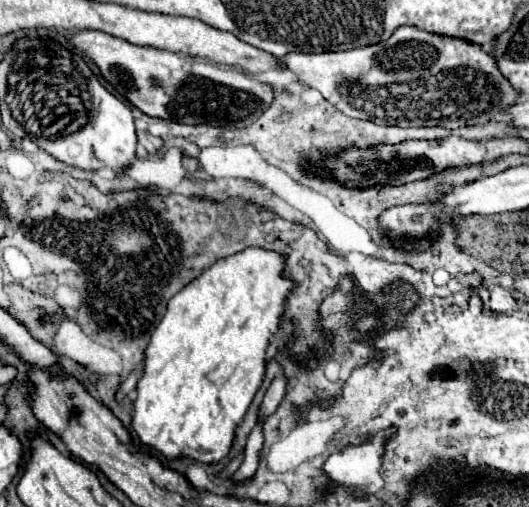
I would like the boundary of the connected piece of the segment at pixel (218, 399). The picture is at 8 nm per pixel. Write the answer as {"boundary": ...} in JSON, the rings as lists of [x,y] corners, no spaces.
{"boundary":[[[246,248],[244,252],[238,252],[236,256],[228,256],[228,260],[218,260],[212,268],[204,270],[196,280],[192,280],[192,284],[188,284],[176,296],[172,296],[172,300],[168,302],[164,318],[160,320],[160,324],[152,332],[150,342],[144,350],[144,374],[136,384],[132,430],[136,432],[138,440],[144,446],[160,452],[166,460],[188,458],[188,460],[196,460],[196,462],[202,462],[202,464],[218,464],[222,458],[228,456],[228,452],[232,450],[232,444],[234,444],[236,428],[244,420],[246,410],[248,410],[256,390],[262,384],[264,370],[266,370],[264,354],[266,354],[266,348],[268,348],[268,340],[278,330],[278,320],[280,320],[282,310],[284,310],[284,300],[286,300],[288,292],[292,290],[292,282],[282,276],[282,270],[284,270],[284,256],[280,256],[278,252],[268,252],[268,250],[262,250],[262,248]]]}

